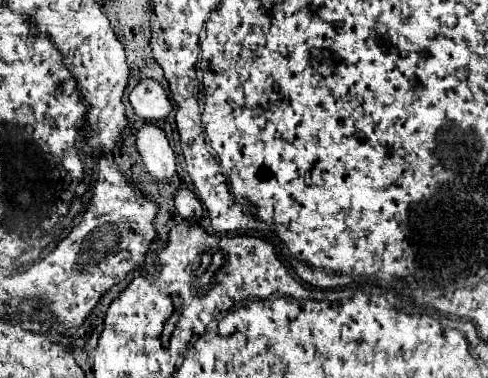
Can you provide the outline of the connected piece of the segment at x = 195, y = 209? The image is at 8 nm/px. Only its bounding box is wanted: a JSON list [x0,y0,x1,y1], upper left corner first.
[174,188,202,222]

